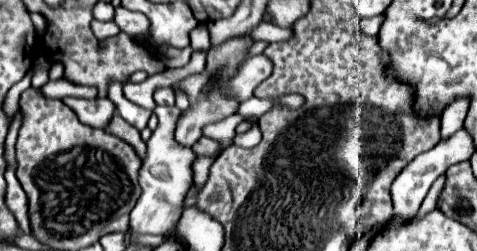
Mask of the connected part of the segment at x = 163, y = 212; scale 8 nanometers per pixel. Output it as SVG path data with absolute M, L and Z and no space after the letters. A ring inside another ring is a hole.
M156 106L154 114L158 116L158 128L152 132L148 140L148 154L140 168L140 186L142 196L138 198L136 208L130 214L130 230L134 234L166 234L172 224L176 224L182 216L184 196L192 184L190 164L196 158L192 148L184 148L174 140L174 128L180 118L180 110L176 106Z

